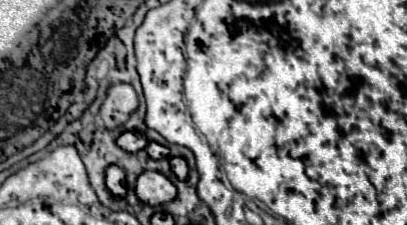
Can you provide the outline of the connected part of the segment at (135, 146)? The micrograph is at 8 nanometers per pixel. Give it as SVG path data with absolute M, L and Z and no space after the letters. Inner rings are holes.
M123 131L119 137L117 137L117 145L123 149L123 151L131 151L131 153L137 153L141 149L145 149L149 143L149 139L139 133L139 131Z

